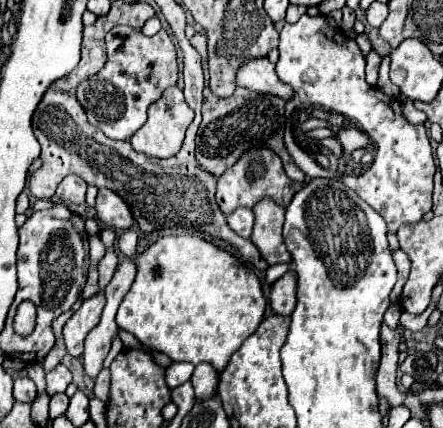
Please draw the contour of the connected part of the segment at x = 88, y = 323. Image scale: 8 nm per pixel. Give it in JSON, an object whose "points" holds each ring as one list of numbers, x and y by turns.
{"points":[[97,292,91,298,87,298,83,302,83,306,63,326,65,346,67,346,67,352,71,356,83,354,83,340,85,340,87,332,99,324,103,306,105,306,105,294]]}

